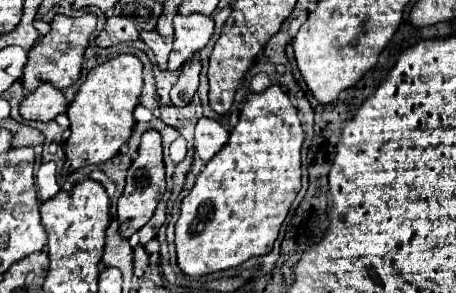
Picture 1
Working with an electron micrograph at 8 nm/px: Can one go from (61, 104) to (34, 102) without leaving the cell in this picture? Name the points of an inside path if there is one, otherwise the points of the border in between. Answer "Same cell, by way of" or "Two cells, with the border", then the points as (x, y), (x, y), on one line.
Same cell, by way of (48, 100)

